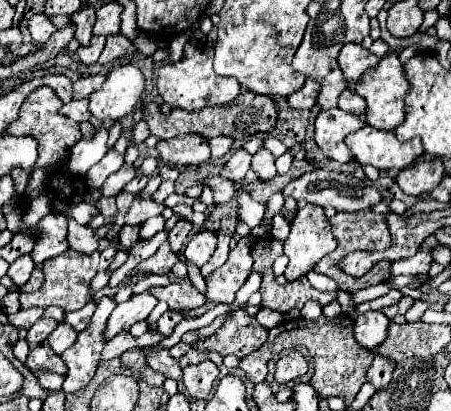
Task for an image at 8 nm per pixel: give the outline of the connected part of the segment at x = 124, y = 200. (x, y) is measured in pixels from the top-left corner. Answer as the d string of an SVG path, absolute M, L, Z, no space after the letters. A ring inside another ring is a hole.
M123 191L123 193L119 193L119 195L115 197L116 205L119 207L119 217L116 217L116 221L119 225L123 223L123 215L129 211L129 207L131 207L133 199L135 199L135 197L133 197L131 193L125 193L125 191Z

